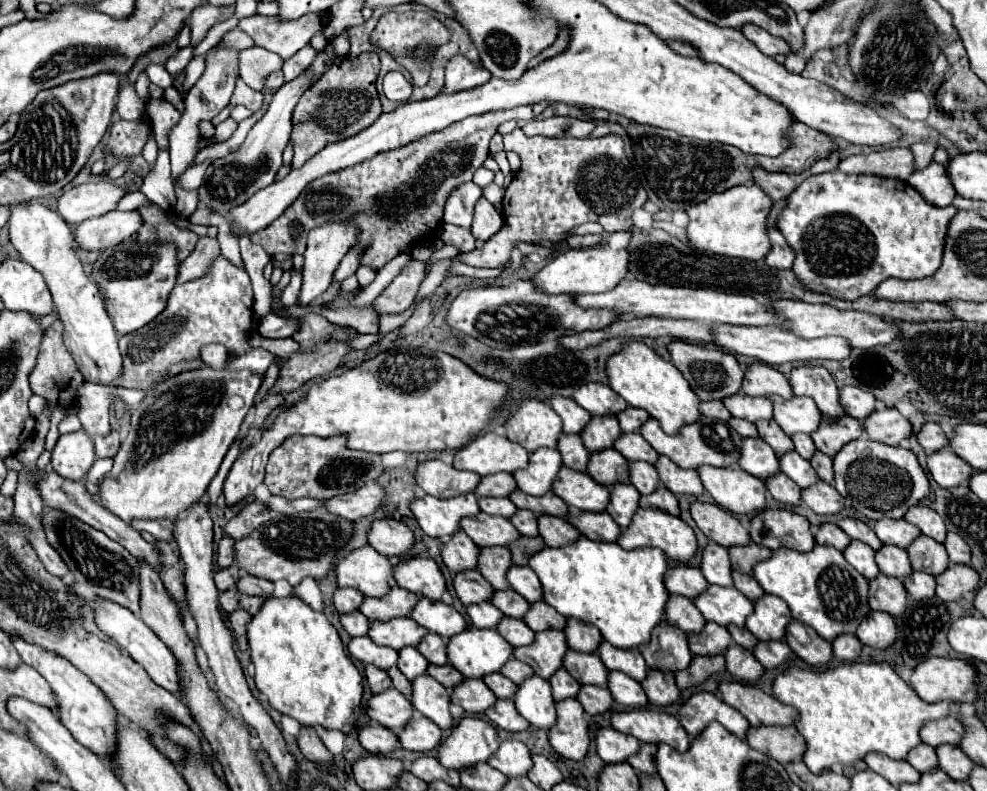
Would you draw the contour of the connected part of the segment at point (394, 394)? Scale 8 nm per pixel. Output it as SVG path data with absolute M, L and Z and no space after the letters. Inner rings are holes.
M415 347L387 349L373 359L353 365L341 375L311 385L299 403L281 411L271 427L263 431L261 439L245 449L233 463L223 485L225 503L235 505L243 497L249 497L255 487L263 483L271 451L293 435L345 435L349 449L377 455L389 451L461 449L477 431L487 427L495 409L505 401L507 391L509 387L505 383L501 385L499 381L477 375L463 361L447 353Z

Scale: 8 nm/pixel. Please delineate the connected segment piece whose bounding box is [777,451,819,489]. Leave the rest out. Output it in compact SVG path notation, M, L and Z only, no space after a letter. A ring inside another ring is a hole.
M789 451L789 453L779 455L777 459L779 459L779 469L781 469L787 477L791 477L801 489L805 489L805 487L809 487L809 485L813 485L813 483L819 481L817 473L813 473L811 463L805 461L799 453Z

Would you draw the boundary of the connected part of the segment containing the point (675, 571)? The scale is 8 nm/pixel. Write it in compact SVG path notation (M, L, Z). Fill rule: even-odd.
M677 565L673 569L669 569L669 573L665 573L665 587L669 589L669 593L673 595L683 595L683 597L697 597L707 589L707 581L703 577L703 573L697 567L689 567L689 565Z

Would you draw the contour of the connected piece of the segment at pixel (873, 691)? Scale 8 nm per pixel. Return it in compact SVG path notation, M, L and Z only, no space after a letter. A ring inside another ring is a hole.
M851 661L823 671L787 667L775 677L773 695L797 709L795 727L807 743L803 763L811 773L831 769L833 763L851 765L867 753L905 759L909 749L921 743L919 727L927 719L949 715L947 701L925 703L889 663Z

